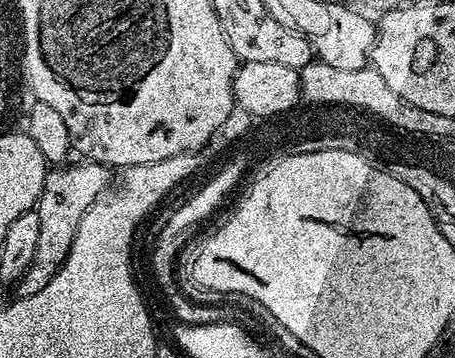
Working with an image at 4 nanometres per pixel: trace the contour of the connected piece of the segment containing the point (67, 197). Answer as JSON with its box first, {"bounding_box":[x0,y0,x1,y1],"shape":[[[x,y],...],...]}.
{"bounding_box":[18,159,109,298],"shape":[[[87,159],[79,163],[81,165],[68,163],[63,167],[49,168],[42,187],[42,195],[36,202],[34,210],[38,215],[38,224],[42,226],[42,231],[38,231],[38,247],[34,247],[34,259],[18,282],[21,298],[38,295],[38,291],[42,291],[42,287],[46,287],[50,279],[54,279],[56,272],[64,266],[64,260],[72,246],[82,215],[86,215],[88,208],[99,197],[103,197],[109,188],[109,166]]]}

